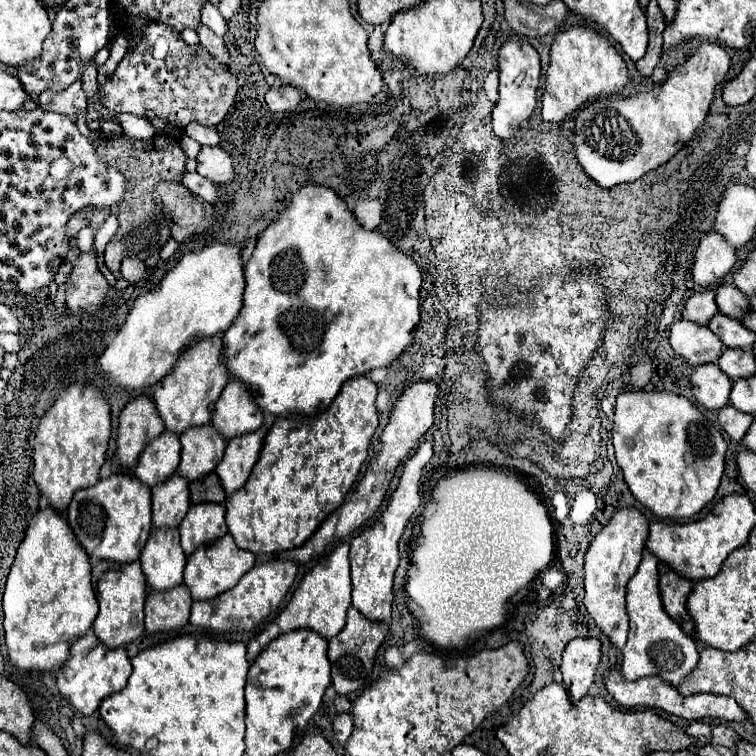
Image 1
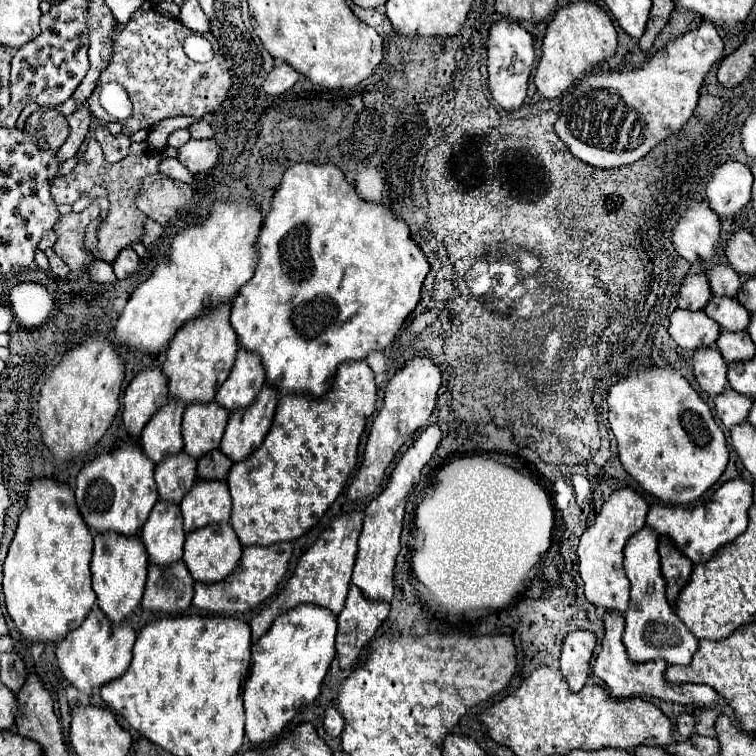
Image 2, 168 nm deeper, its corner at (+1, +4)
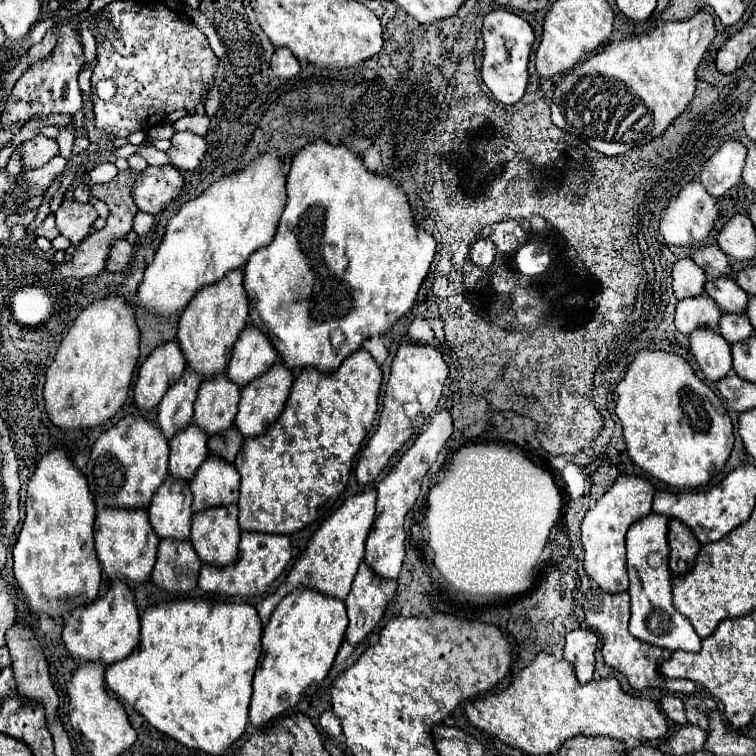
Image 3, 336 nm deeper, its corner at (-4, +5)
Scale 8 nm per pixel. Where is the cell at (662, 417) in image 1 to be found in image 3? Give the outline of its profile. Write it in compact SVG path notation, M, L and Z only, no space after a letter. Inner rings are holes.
M639 351L623 381L615 389L615 413L623 425L623 437L631 461L647 475L673 489L697 489L707 485L727 463L733 449L733 425L719 397L693 373L691 365L665 351Z

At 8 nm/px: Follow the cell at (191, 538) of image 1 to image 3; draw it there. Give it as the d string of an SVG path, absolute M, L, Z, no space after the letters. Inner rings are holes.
M207 457L191 481L193 513L235 505L239 499L239 473L219 457Z

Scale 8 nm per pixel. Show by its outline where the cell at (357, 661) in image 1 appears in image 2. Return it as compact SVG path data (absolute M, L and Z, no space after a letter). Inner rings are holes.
M350 584L344 610L338 614L338 636L336 636L336 654L340 668L350 668L362 648L372 640L378 626L390 612L390 604L376 602L366 598L358 586Z

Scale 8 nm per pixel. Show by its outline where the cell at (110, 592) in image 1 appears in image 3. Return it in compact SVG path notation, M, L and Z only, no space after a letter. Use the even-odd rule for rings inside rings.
M101 509L95 519L95 551L107 579L121 579L131 589L147 581L157 555L159 539L147 519L145 509Z

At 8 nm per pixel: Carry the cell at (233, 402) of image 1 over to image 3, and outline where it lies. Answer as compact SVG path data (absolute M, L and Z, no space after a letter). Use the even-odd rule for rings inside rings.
M247 325L241 331L237 343L233 345L227 377L235 385L245 387L245 383L251 383L255 377L267 373L275 363L277 363L277 351L271 347L269 339L255 327Z

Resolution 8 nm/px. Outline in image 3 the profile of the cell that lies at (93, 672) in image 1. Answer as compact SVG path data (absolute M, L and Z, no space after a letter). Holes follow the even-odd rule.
M105 579L93 603L79 605L67 619L63 629L63 643L75 661L99 661L113 665L127 659L139 645L139 613L131 589L121 581Z

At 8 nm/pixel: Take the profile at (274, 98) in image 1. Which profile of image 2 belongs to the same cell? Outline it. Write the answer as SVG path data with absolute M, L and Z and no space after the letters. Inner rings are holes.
M276 62L276 66L270 70L268 78L264 80L264 90L266 94L284 94L288 88L292 88L298 80L298 72L284 62Z

